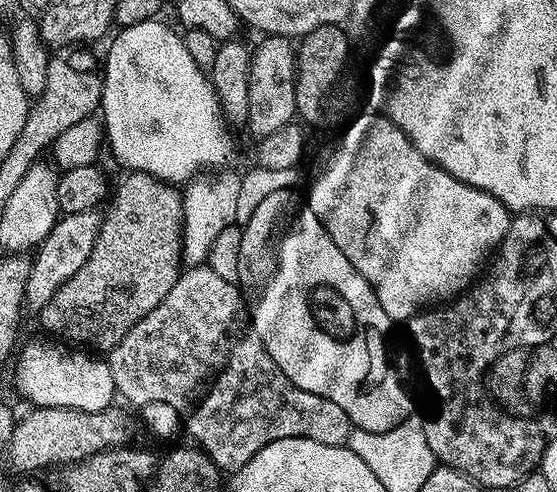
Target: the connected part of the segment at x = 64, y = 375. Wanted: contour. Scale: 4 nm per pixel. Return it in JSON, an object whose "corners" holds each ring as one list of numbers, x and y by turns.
{"corners":[[57,341,29,343,17,359,17,391,36,407,66,407,76,411,105,411,114,402,111,371,104,358]]}

